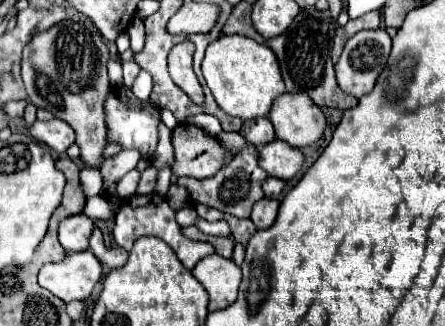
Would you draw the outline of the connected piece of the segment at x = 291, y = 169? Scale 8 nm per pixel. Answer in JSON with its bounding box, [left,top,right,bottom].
[259,138,303,180]

